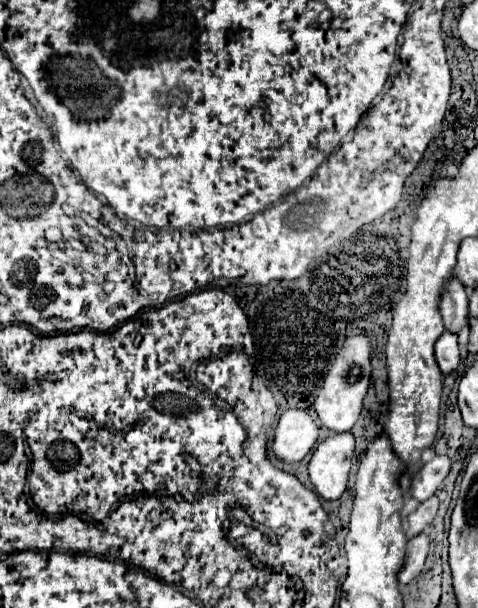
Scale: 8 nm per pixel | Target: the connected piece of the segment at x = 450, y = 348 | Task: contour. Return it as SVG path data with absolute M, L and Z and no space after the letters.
M444 332L440 340L436 342L436 360L444 374L452 374L460 364L460 352L458 352L458 336Z

